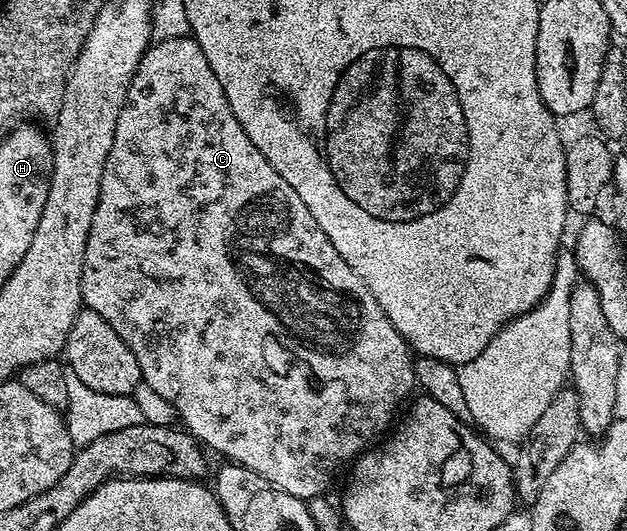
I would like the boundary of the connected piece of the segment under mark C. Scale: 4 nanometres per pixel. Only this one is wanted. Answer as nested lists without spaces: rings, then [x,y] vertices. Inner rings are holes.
[[[191,36],[162,38],[154,41],[146,50],[145,55],[141,57],[139,68],[133,73],[133,79],[129,85],[129,97],[115,124],[111,152],[105,161],[103,180],[99,184],[99,200],[95,208],[95,216],[91,220],[91,232],[87,236],[86,256],[82,272],[82,300],[88,309],[99,312],[99,316],[103,316],[103,320],[107,320],[107,324],[111,324],[111,328],[115,328],[115,332],[119,332],[119,336],[125,341],[127,348],[131,348],[131,352],[135,352],[135,360],[139,360],[141,381],[146,382],[151,388],[155,388],[155,392],[159,392],[159,396],[171,400],[180,425],[188,430],[201,443],[202,447],[208,448],[210,451],[213,449],[217,454],[226,454],[229,457],[226,459],[230,463],[245,466],[251,472],[266,478],[275,488],[296,498],[312,500],[312,498],[319,497],[332,484],[333,477],[340,472],[341,466],[348,467],[366,447],[376,443],[390,429],[397,405],[412,390],[415,390],[413,381],[414,355],[411,353],[409,345],[405,343],[405,338],[399,336],[399,332],[393,327],[391,320],[387,320],[387,316],[383,312],[383,308],[379,308],[375,296],[371,296],[371,292],[367,292],[367,284],[363,284],[363,280],[359,280],[359,276],[355,276],[355,272],[351,272],[351,268],[347,268],[347,260],[343,260],[343,256],[339,256],[339,252],[335,252],[335,244],[331,244],[331,240],[327,240],[323,228],[319,228],[319,224],[315,224],[315,216],[311,216],[311,212],[307,212],[307,204],[303,204],[303,200],[299,200],[299,192],[295,192],[295,188],[291,188],[291,184],[287,184],[287,180],[283,180],[283,176],[279,176],[279,172],[275,172],[275,168],[271,168],[271,164],[265,159],[263,152],[259,152],[259,148],[255,148],[255,144],[251,144],[251,136],[247,136],[247,132],[243,132],[243,124],[239,124],[239,120],[235,120],[235,112],[231,112],[231,104],[227,104],[223,84],[219,84],[215,72],[211,72],[211,64],[207,64],[207,56],[203,56],[203,48],[199,48],[199,44]]]

